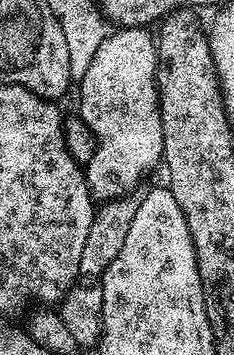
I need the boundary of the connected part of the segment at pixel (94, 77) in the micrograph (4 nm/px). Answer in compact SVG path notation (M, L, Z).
M121 27L110 32L109 36L103 39L103 43L99 43L99 51L95 51L95 59L91 59L91 67L87 67L87 71L79 78L79 85L81 85L79 116L83 119L83 123L87 123L87 127L91 127L94 137L97 138L95 151L91 155L88 165L84 166L85 182L89 185L94 202L97 203L118 201L121 197L130 196L134 192L132 189L148 175L149 169L155 168L156 165L158 168L163 161L163 123L161 122L161 108L157 106L157 43L154 34L149 32L150 30L145 27L136 29Z

